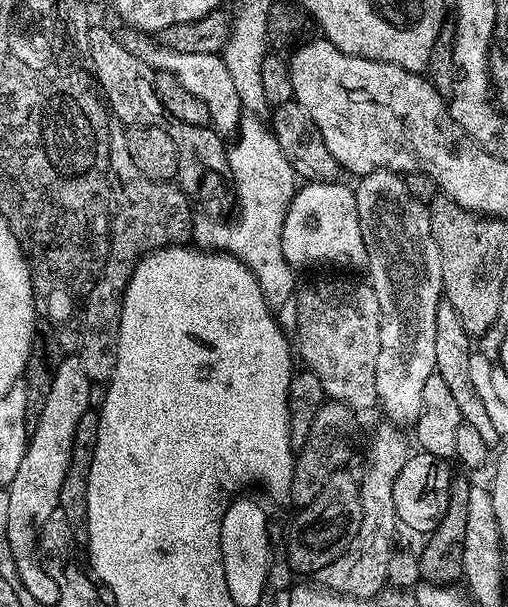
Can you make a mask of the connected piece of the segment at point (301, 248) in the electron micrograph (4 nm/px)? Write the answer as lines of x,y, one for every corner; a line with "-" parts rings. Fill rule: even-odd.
313,181
296,190
286,211
282,226
282,255
300,271
307,265
341,265
344,269
356,269
368,260
366,243
362,239
362,227
358,219
356,195
351,184
340,181

